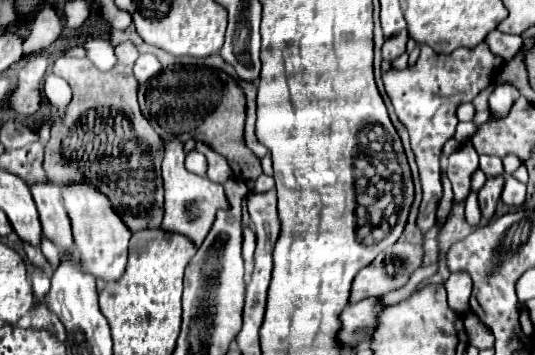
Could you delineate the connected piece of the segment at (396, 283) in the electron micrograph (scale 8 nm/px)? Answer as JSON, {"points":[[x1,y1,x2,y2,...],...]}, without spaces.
{"points":[[404,240,396,242,392,248,378,254,370,266,358,272,352,284,350,304,402,288,412,272,422,266,422,258,422,244,408,244]]}

